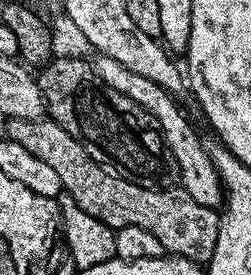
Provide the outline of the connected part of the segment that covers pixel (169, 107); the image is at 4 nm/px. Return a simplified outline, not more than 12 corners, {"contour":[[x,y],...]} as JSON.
{"contour":[[97,55],[102,82],[158,121],[178,165],[196,204],[224,202],[203,135],[177,99],[147,77]]}

